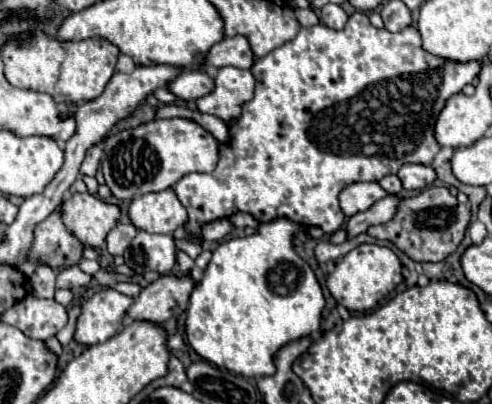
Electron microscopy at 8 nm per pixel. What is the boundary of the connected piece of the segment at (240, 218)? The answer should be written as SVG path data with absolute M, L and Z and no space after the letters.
M236 212L230 220L234 222L234 226L236 226L238 230L242 230L242 228L246 228L246 226L250 226L250 228L256 228L256 226L258 226L258 220L256 220L254 216L246 214L246 212Z

